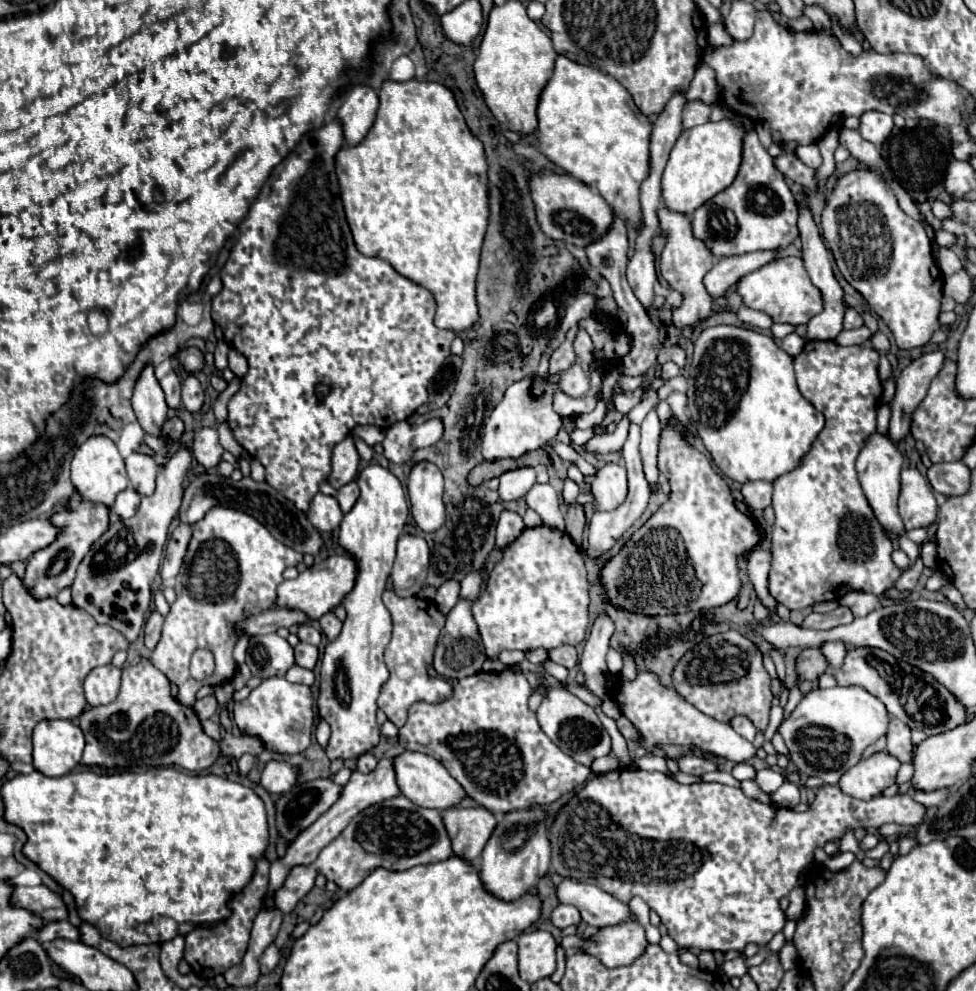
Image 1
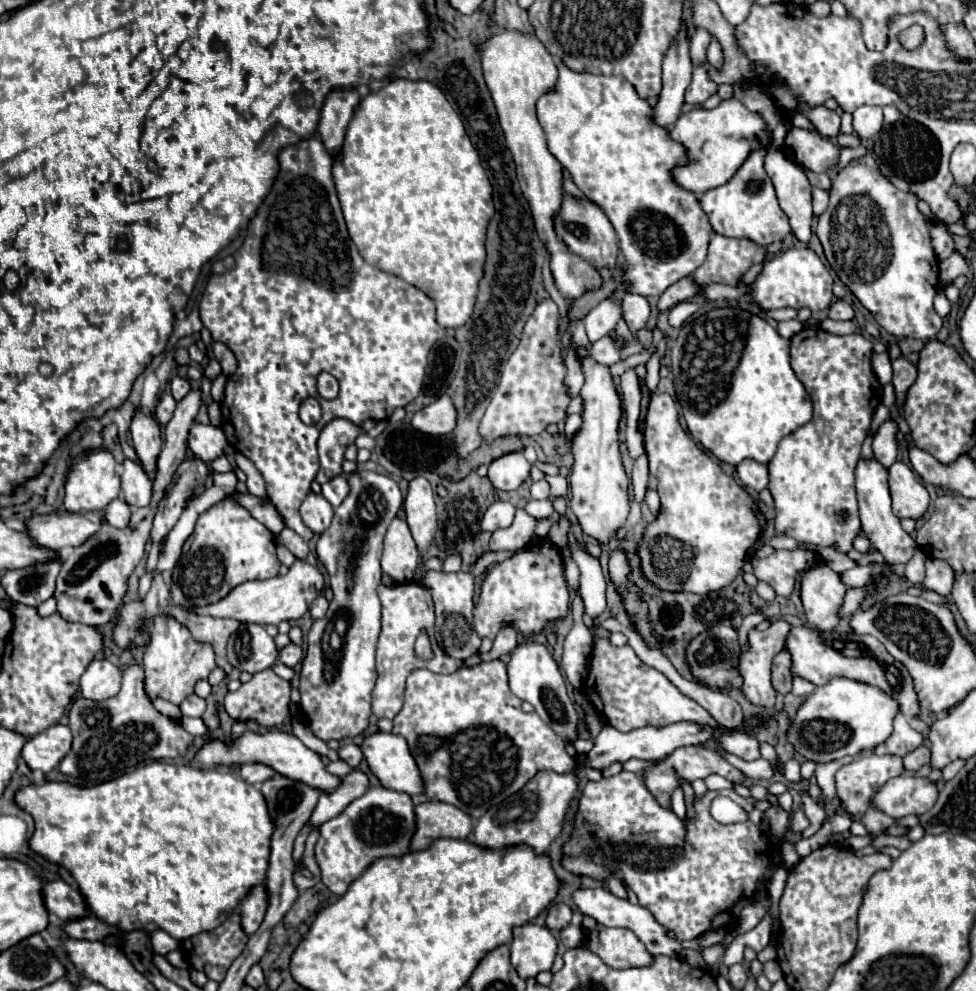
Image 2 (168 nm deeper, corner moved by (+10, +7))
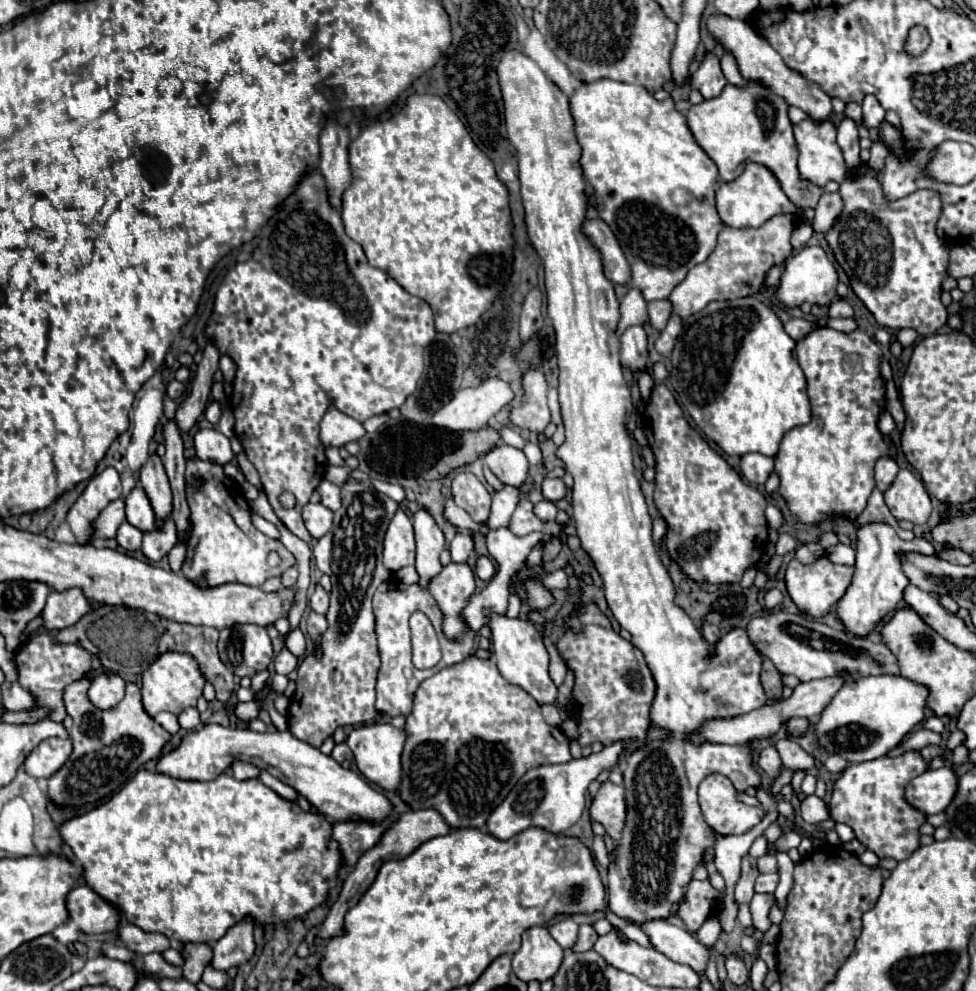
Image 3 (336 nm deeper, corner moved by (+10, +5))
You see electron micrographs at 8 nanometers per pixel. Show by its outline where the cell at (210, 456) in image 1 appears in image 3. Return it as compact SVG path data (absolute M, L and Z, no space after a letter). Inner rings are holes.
M215 428L199 430L195 434L195 450L197 450L197 458L205 460L205 462L215 462L215 464L223 466L233 460L233 450L231 450L229 438L225 438Z

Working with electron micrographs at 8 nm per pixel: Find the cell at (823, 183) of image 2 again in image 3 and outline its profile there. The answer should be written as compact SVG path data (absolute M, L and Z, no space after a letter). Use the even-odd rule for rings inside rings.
M823 192L817 208L815 208L815 222L813 222L813 230L817 232L827 232L831 230L833 222L837 220L837 214L841 214L841 196L835 192Z

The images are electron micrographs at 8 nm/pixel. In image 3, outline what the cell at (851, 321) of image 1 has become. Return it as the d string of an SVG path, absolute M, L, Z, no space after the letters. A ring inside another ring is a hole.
M835 300L829 306L829 316L831 318L851 318L853 316L853 308L845 300Z

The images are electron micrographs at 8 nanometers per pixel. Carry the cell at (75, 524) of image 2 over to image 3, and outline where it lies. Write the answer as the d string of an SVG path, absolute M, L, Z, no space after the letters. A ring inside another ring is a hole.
M123 498L111 502L101 514L99 518L91 524L93 528L93 538L101 538L101 540L111 540L115 538L117 526L125 520L125 504Z

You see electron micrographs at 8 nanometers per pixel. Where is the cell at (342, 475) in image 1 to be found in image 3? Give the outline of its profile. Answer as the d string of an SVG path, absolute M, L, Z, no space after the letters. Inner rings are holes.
M329 408L321 420L321 444L325 448L335 446L341 448L351 440L359 440L365 436L365 428L361 422L349 418L347 414L339 412L337 408Z

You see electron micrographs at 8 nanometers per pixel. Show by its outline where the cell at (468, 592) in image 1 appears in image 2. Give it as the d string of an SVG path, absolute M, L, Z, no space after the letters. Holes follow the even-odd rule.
M523 508L517 510L515 520L509 528L501 528L497 532L493 532L489 548L493 552L501 552L501 550L519 550L525 548L527 544L531 544L533 538L533 530L537 526L537 518L533 518L531 514L527 514Z

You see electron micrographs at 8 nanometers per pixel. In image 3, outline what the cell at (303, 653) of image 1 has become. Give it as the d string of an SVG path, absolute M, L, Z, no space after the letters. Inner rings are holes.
M283 648L281 652L279 652L279 656L275 658L275 662L273 662L273 666L275 666L275 672L277 674L289 674L289 672L293 672L295 668L297 668L297 658L287 650L287 648Z

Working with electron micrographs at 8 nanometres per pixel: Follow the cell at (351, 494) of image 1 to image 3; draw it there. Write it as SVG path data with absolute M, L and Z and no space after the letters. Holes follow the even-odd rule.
M321 480L321 484L317 486L319 494L321 494L321 504L327 506L329 510L339 510L341 508L341 488L329 480Z

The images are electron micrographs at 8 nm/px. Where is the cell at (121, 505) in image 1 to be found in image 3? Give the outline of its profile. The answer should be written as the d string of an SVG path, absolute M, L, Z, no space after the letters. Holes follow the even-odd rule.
M127 520L117 530L117 542L125 550L131 550L131 552L133 550L139 550L141 548L141 538L143 538L143 532L139 528L131 526Z

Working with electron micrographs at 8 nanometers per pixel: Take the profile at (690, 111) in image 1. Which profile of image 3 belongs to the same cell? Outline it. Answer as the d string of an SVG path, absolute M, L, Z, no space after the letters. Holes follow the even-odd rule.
M707 52L699 70L693 72L693 76L691 76L691 88L699 90L701 96L705 100L709 100L709 98L719 96L723 92L725 84L727 84L727 80L719 68L719 60L711 52Z

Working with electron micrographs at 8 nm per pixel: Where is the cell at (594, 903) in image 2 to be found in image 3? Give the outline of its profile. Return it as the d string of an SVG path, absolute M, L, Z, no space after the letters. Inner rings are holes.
M647 920L639 928L649 936L653 948L673 962L691 966L695 972L703 972L709 952L687 930L671 924L669 920Z

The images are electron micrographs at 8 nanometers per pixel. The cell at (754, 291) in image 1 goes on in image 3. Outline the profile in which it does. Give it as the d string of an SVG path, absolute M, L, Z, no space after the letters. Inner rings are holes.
M805 246L785 262L785 268L781 272L781 280L779 280L779 286L775 290L775 296L787 308L797 308L803 302L827 306L835 300L837 282L839 282L839 278L837 278L835 266L827 258L825 250L821 246Z

